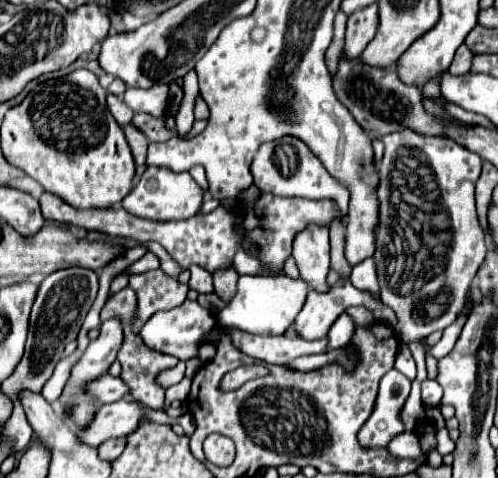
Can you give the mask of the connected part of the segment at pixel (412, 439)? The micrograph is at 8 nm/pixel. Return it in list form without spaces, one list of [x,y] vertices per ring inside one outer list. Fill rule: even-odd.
[[[408,433],[394,439],[390,445],[388,445],[390,453],[396,455],[396,457],[410,457],[410,459],[416,459],[418,455],[422,455],[422,449],[420,449],[420,443],[418,443],[418,437],[414,433]]]

